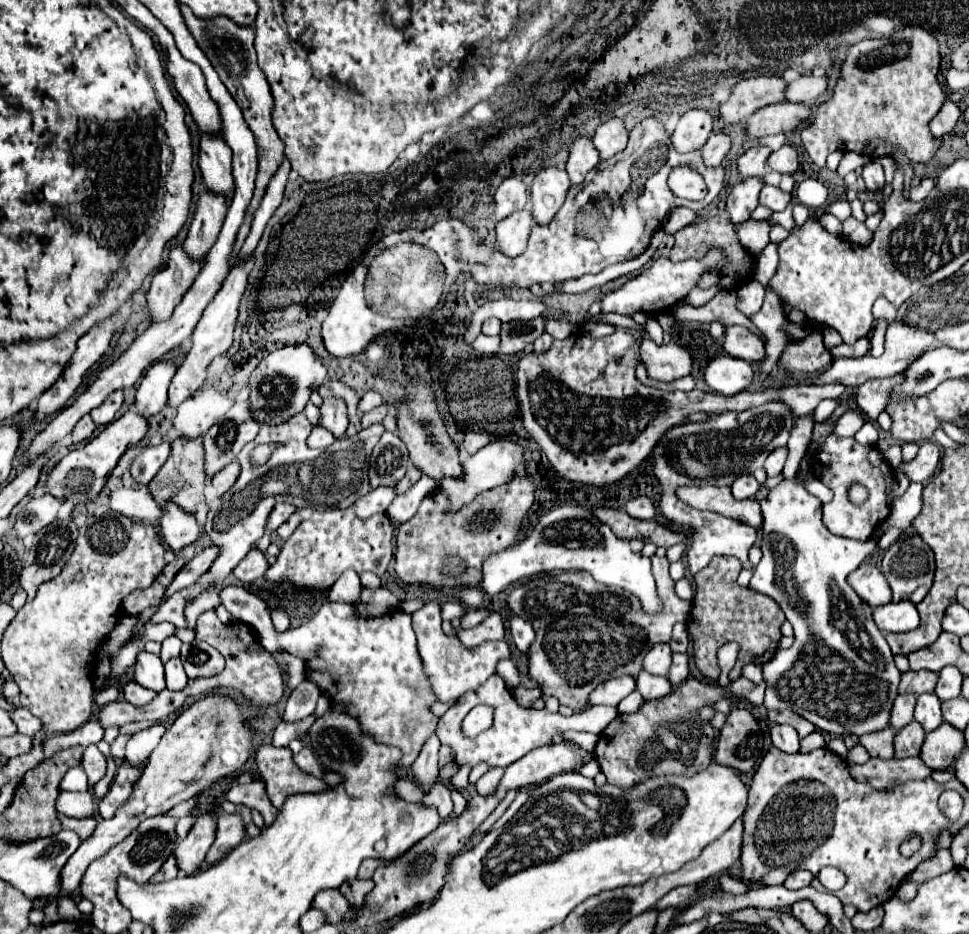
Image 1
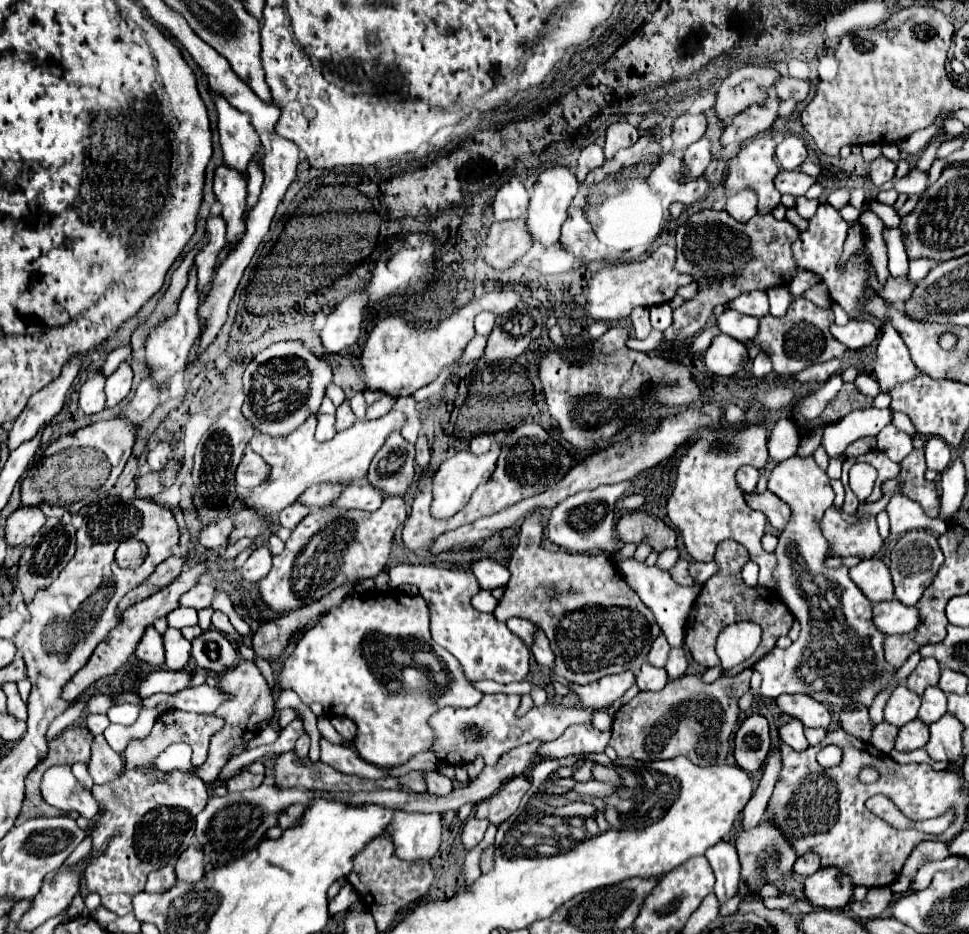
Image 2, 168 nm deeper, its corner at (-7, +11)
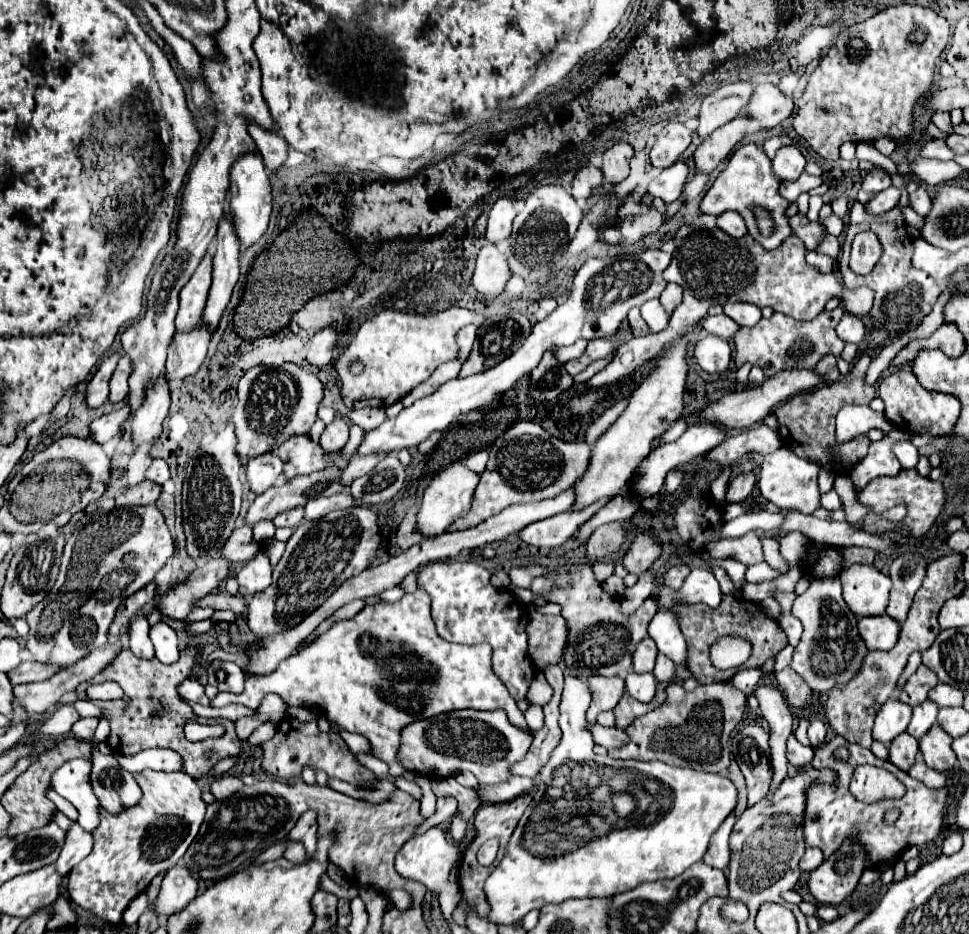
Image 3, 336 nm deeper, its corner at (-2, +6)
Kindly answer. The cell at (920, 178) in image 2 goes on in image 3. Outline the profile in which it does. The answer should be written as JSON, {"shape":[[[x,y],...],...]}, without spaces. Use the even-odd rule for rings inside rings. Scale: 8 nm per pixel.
{"shape":[[[892,185],[890,189],[884,189],[882,193],[876,193],[874,199],[866,205],[866,209],[868,209],[870,213],[876,213],[876,215],[878,215],[878,213],[884,213],[884,211],[890,211],[890,209],[894,209],[894,207],[898,205],[900,195],[902,195],[902,191]]]}

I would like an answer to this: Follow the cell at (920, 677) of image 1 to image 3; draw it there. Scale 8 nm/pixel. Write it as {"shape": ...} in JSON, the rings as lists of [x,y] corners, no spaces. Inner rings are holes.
{"shape":[[[920,665],[918,671],[908,679],[904,689],[900,691],[900,701],[916,707],[928,699],[928,691],[938,683],[936,673],[932,673],[926,665]]]}

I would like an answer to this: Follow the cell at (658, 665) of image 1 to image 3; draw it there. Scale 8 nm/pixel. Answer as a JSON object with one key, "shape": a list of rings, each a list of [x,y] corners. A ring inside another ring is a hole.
{"shape":[[[644,637],[642,643],[634,651],[634,671],[636,673],[652,671],[654,663],[656,663],[656,655],[658,655],[656,643],[650,637]]]}

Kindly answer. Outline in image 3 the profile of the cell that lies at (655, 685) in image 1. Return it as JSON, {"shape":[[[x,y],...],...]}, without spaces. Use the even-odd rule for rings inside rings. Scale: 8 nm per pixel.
{"shape":[[[628,673],[626,677],[626,691],[642,703],[650,703],[656,695],[656,689],[658,681],[656,677],[652,677],[652,673]]]}

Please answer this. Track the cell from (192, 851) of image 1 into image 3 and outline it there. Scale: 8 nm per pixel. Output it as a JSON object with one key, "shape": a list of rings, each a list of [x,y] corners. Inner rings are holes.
{"shape":[[[178,863],[166,873],[162,881],[156,911],[160,915],[176,913],[182,907],[186,907],[190,899],[196,897],[196,891],[198,891],[198,881],[192,877],[192,873],[188,873],[188,867],[184,863]]]}

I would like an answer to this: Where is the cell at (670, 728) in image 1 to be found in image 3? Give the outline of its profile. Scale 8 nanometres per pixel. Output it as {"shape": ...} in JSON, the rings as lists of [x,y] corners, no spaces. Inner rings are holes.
{"shape":[[[672,681],[666,689],[664,705],[636,717],[628,729],[628,743],[616,749],[608,749],[612,759],[636,759],[636,761],[662,761],[674,767],[690,767],[706,773],[722,773],[730,765],[728,737],[730,731],[742,721],[746,711],[746,695],[740,693],[730,681],[698,685],[694,691],[686,691],[680,681]]]}

